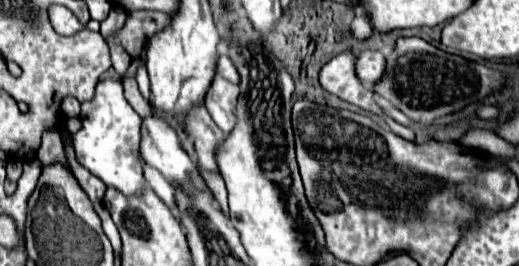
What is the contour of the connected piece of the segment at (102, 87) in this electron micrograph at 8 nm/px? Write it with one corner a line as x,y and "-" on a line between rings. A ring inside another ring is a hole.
99,81
95,97
81,105
83,127
73,135
77,161
99,177
107,187
115,187
123,195
141,195
147,181
141,159
141,117
133,111
123,95
121,81

